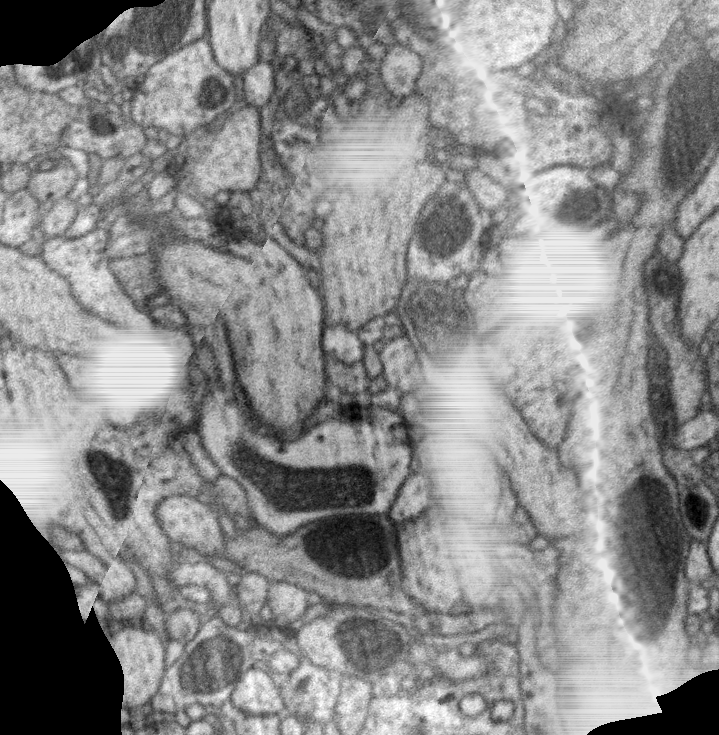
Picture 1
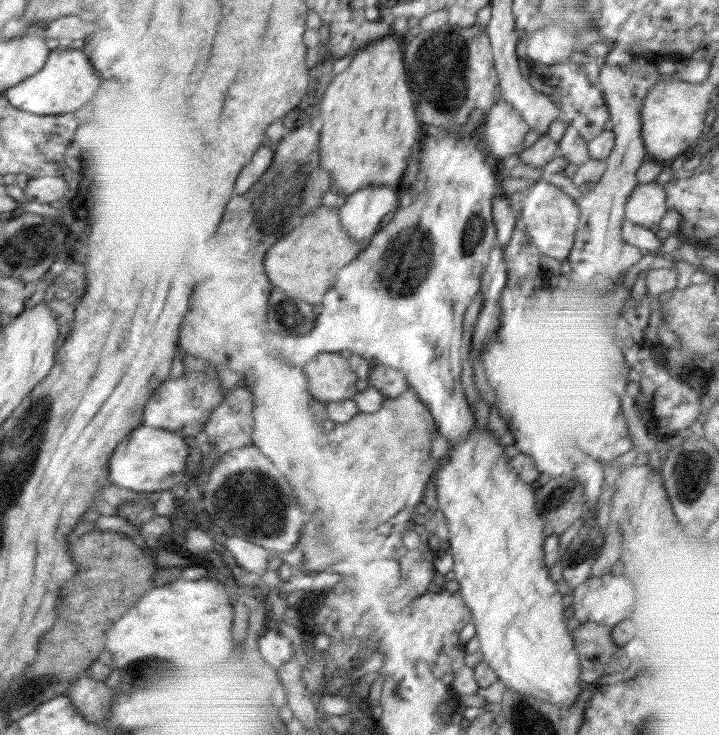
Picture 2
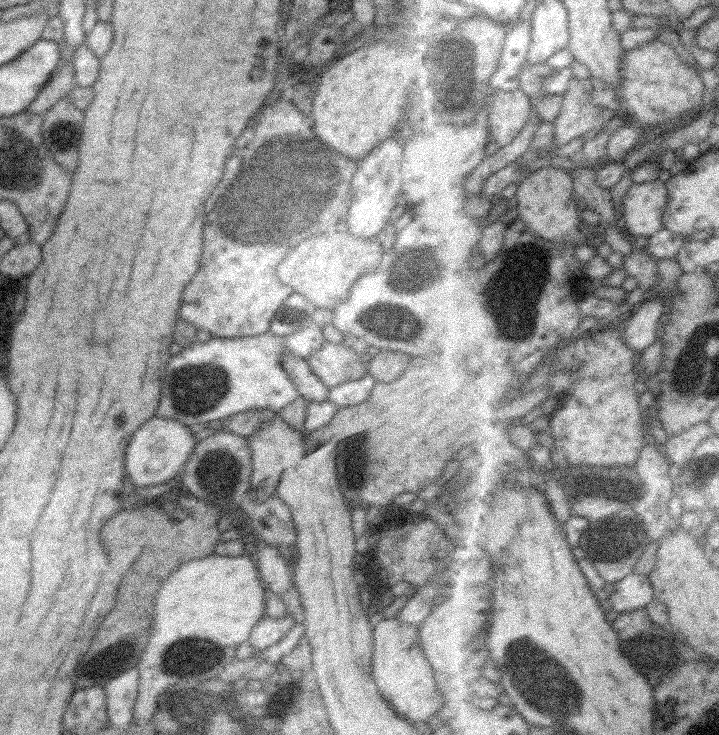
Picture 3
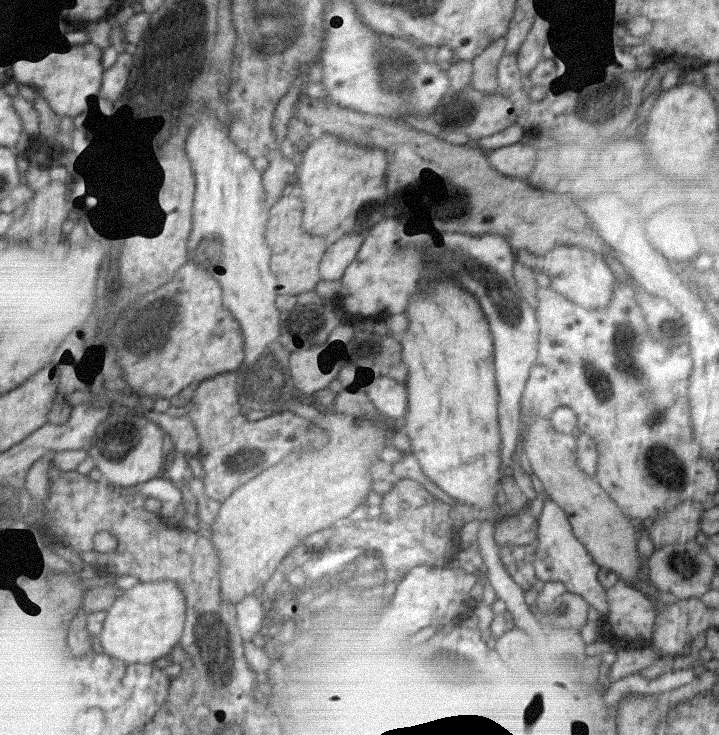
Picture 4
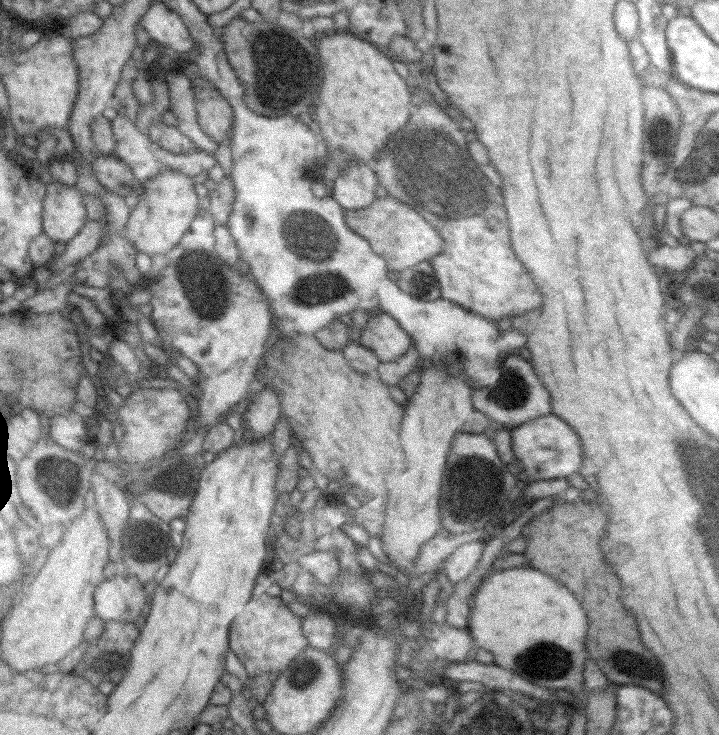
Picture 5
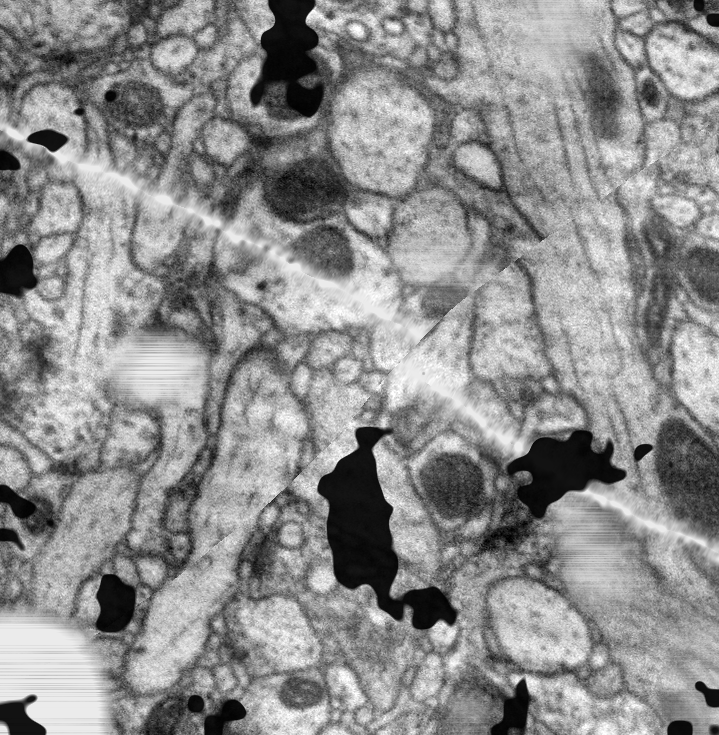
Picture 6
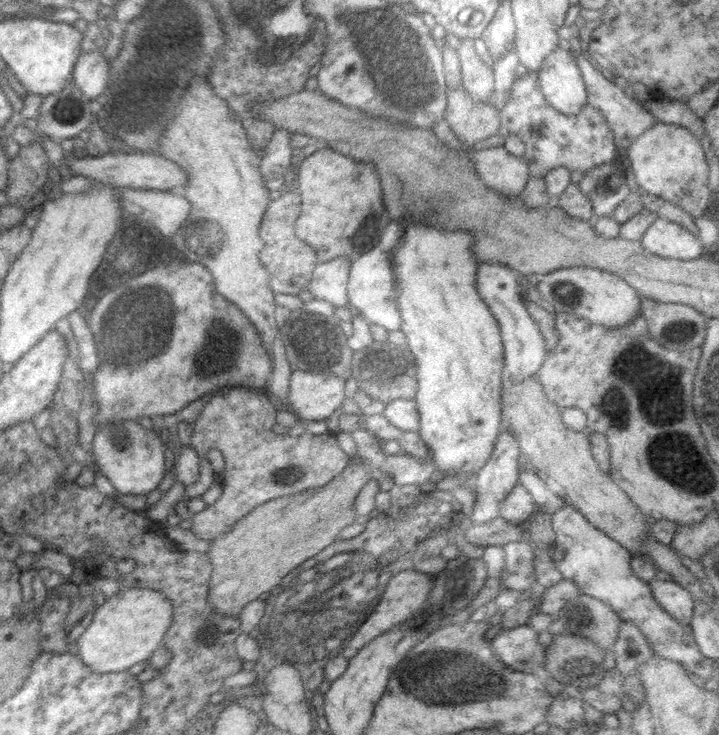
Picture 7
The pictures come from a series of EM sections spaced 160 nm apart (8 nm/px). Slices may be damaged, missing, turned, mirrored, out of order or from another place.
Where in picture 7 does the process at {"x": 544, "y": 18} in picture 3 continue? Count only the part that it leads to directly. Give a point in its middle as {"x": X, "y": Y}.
{"x": 560, "y": 82}

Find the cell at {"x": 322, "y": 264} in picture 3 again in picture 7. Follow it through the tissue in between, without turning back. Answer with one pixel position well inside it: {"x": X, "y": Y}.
{"x": 290, "y": 263}

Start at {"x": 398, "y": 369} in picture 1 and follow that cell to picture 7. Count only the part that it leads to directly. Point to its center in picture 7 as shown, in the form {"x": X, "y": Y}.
{"x": 314, "y": 397}

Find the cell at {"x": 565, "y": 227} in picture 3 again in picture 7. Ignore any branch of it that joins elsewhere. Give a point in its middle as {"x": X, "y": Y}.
{"x": 595, "y": 296}

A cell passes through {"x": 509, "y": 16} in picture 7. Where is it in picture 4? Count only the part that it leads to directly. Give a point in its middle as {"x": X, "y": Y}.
{"x": 525, "y": 11}

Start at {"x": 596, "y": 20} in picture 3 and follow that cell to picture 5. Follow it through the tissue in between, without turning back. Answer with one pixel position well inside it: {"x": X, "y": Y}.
{"x": 101, "y": 57}

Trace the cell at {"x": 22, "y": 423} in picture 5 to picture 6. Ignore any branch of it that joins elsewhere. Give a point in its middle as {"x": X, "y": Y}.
{"x": 8, "y": 467}

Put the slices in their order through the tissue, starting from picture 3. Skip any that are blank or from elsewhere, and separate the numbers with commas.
3, 5, 2, 6, 1, 4, 7

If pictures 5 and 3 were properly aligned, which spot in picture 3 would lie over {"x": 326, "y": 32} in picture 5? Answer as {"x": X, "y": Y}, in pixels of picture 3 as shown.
{"x": 394, "y": 53}

